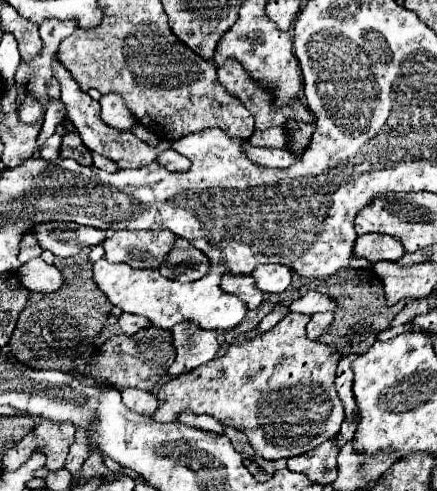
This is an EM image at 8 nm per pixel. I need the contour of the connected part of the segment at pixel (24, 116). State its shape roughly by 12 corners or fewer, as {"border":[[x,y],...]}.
{"border":[[42,24],[42,54],[16,70],[16,112],[24,124],[42,122],[60,98],[52,72],[60,42],[74,24]]}

